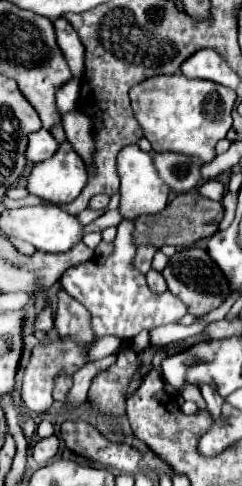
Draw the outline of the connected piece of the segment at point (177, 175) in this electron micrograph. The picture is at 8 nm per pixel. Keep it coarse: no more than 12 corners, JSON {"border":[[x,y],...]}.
{"border":[[152,154],[158,176],[172,192],[198,186],[200,158]]}

